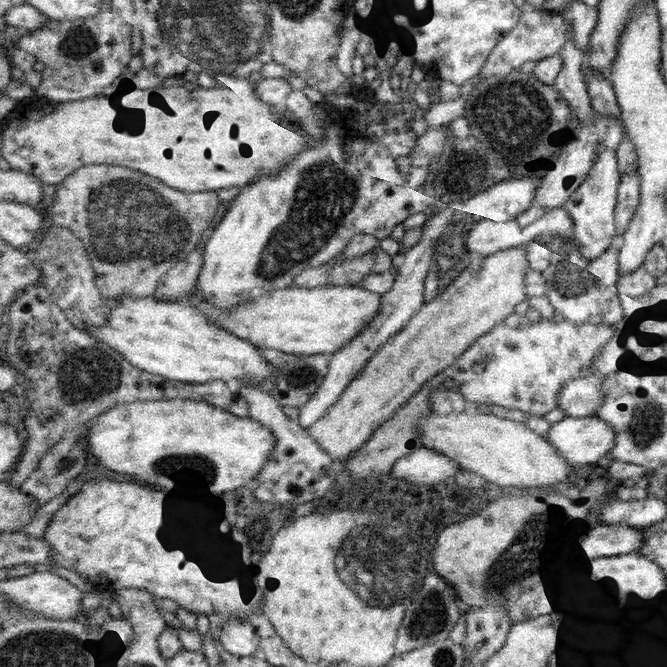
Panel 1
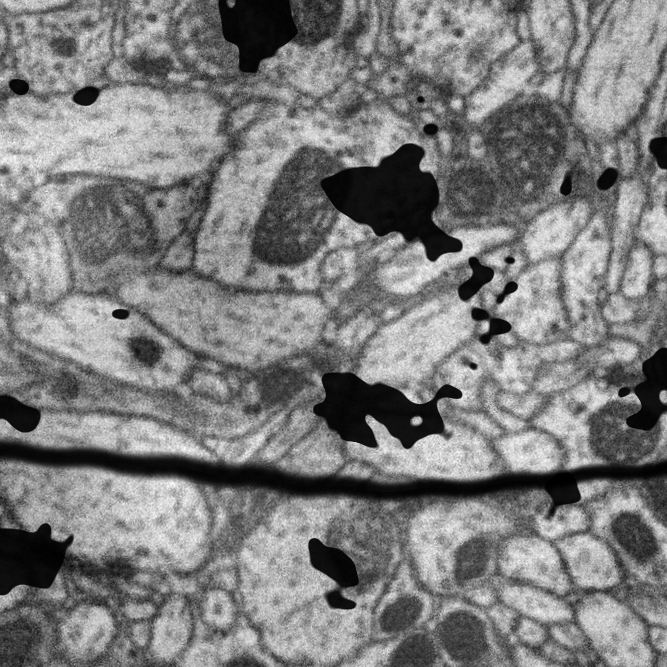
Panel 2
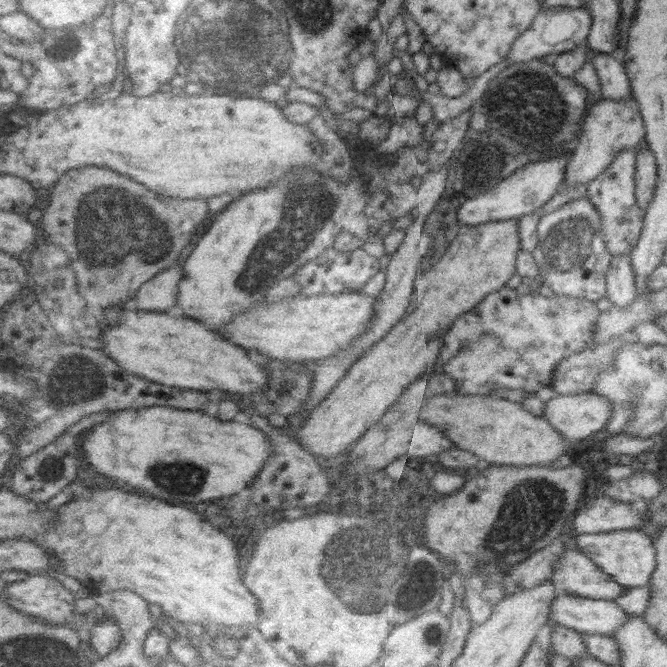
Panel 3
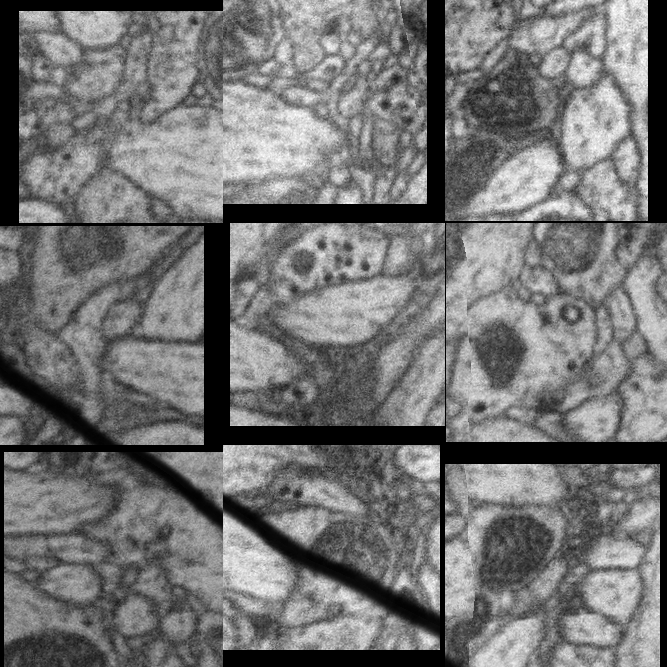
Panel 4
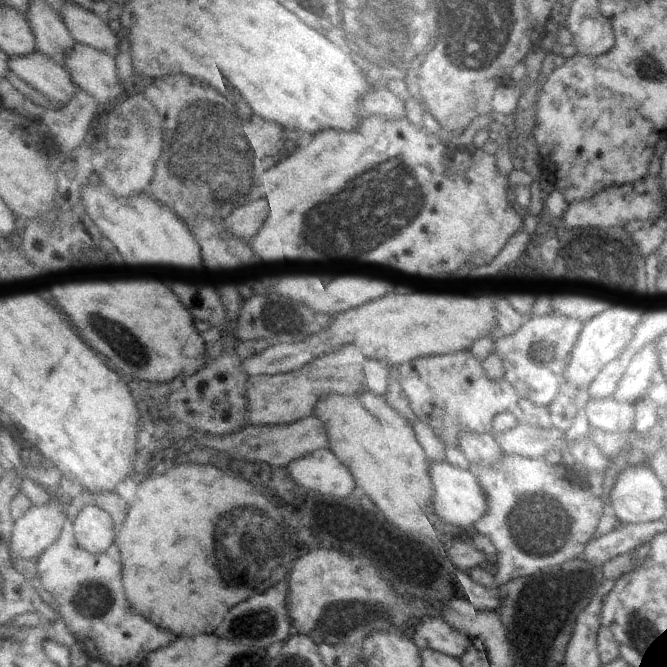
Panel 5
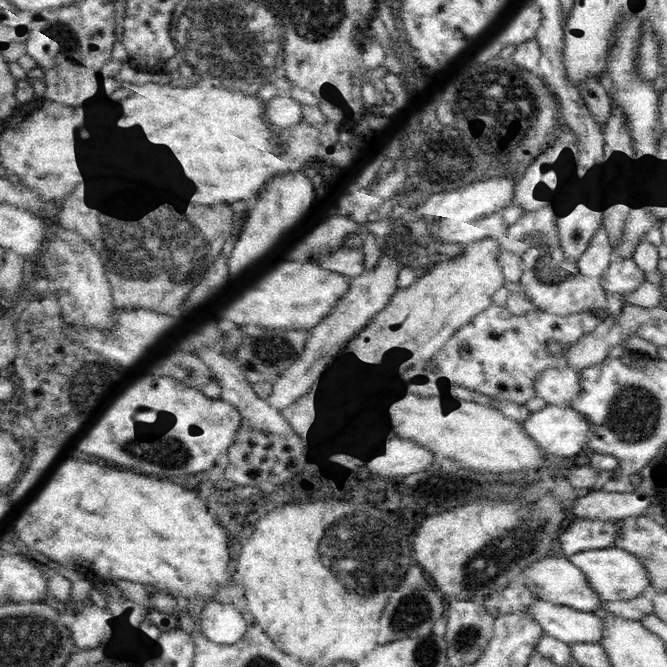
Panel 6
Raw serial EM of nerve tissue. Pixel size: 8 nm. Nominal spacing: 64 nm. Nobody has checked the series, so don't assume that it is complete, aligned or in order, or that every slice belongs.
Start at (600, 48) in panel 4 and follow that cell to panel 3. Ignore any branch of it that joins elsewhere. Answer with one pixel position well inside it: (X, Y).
(603, 37)

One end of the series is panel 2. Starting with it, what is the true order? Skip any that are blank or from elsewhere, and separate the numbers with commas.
2, 5, 6, 1, 3, 4

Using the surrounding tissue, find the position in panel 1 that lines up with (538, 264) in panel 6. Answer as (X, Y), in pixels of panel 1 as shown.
(554, 278)

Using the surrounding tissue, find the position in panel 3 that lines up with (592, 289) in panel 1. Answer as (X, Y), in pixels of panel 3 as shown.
(576, 265)

